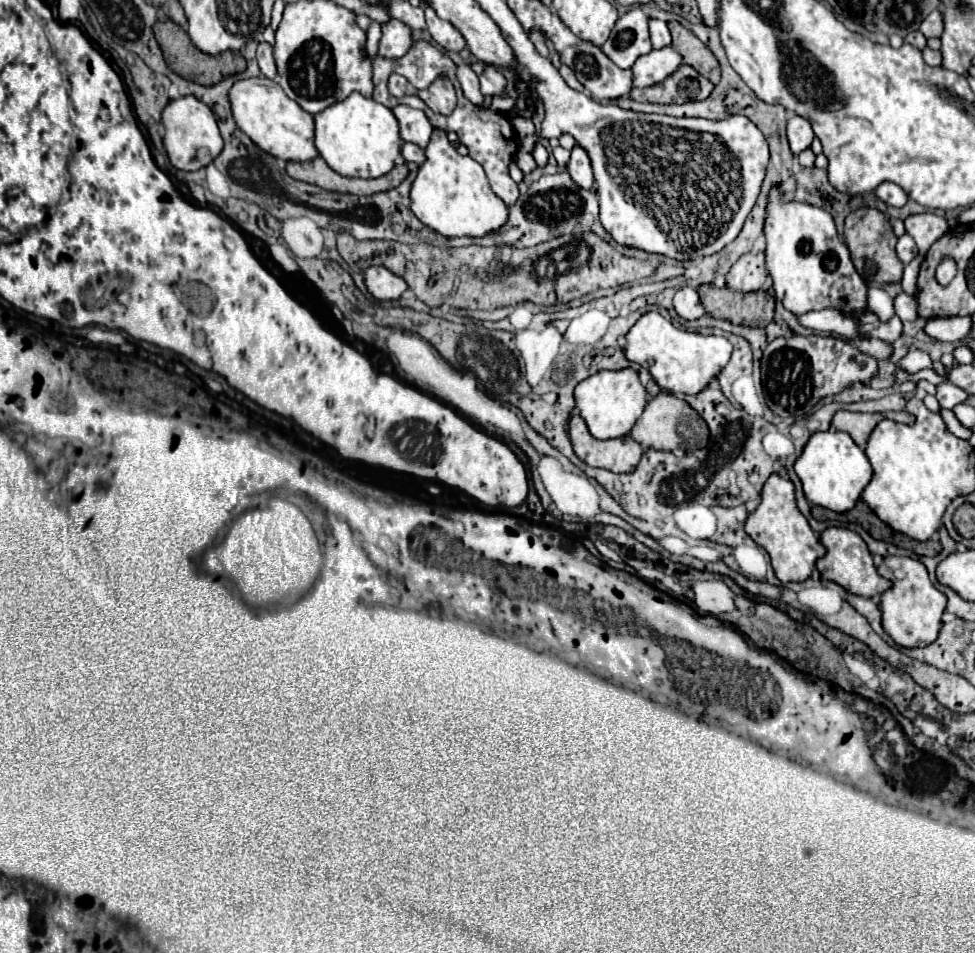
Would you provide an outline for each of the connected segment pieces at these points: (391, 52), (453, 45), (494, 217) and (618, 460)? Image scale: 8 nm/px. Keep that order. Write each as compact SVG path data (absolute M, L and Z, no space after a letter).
M390 20L388 24L382 24L382 40L380 40L380 54L384 58L400 58L408 52L412 46L410 28L400 20Z
M426 8L426 24L428 24L428 32L432 34L432 38L446 50L454 50L460 52L466 48L466 40L464 36L446 20L438 18L438 14L430 8Z
M434 130L430 144L424 148L426 162L420 164L410 188L410 210L432 230L442 236L484 236L498 230L508 218L508 206L498 198L484 174L484 168L470 156L458 154L450 146L444 130Z
M574 410L570 418L570 440L576 456L582 462L618 474L632 472L642 456L642 446L630 436L614 440L596 440L594 436L590 436L586 422L578 414L578 410Z

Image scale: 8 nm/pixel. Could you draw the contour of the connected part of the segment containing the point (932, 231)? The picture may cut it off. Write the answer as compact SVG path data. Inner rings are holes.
M930 212L908 216L904 220L904 226L906 226L906 232L916 240L918 250L920 250L920 256L924 256L928 252L928 248L940 236L944 236L948 232L946 218L944 216L938 216L938 214L930 214Z

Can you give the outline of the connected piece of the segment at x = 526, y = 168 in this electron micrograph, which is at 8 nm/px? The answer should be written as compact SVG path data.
M518 152L516 158L514 158L516 166L524 172L524 174L530 174L532 170L536 170L536 162L532 158L532 154L526 154L526 152Z

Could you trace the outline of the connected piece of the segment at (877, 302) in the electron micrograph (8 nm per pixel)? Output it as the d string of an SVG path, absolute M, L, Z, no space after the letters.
M870 288L868 292L868 306L872 314L878 316L880 322L888 322L896 312L894 312L894 298L888 296L884 290Z

